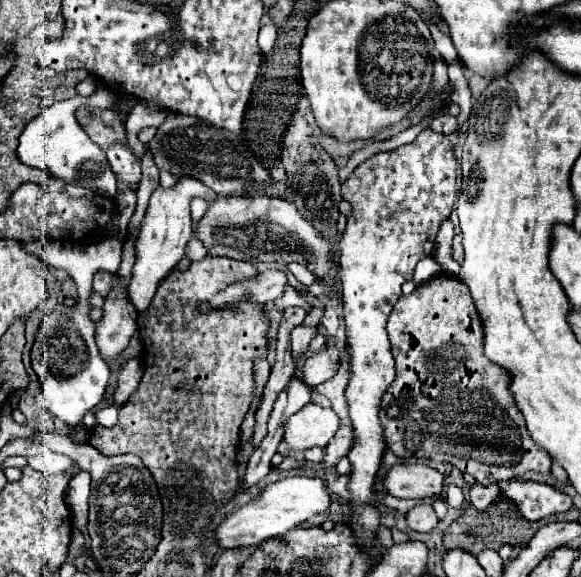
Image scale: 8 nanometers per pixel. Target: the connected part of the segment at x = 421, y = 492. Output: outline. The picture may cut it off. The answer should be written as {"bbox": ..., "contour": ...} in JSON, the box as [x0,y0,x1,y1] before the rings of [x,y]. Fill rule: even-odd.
{"bbox":[385,463,443,499],"contour":[[[395,463],[385,473],[385,489],[399,499],[425,499],[441,493],[443,475],[429,465],[421,463]]]}

